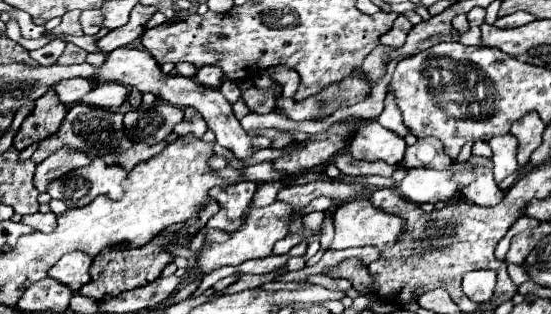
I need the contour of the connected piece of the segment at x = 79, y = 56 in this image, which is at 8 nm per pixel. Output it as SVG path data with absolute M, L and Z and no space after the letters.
M67 43L67 47L65 47L63 55L61 55L59 59L57 59L57 63L61 63L61 65L73 65L73 63L83 63L83 61L85 61L85 57L87 57L87 53L85 53L83 49L79 49L79 47L75 47L75 45Z

